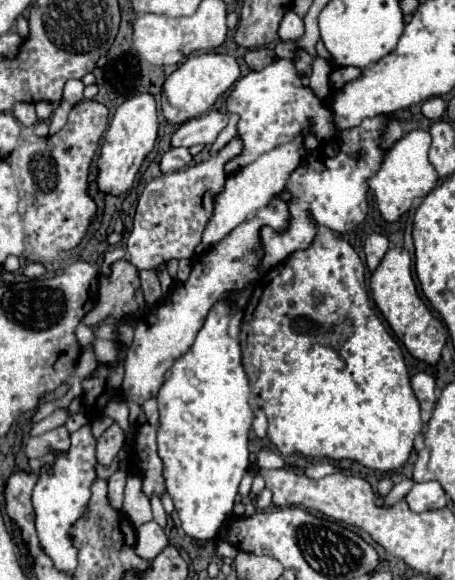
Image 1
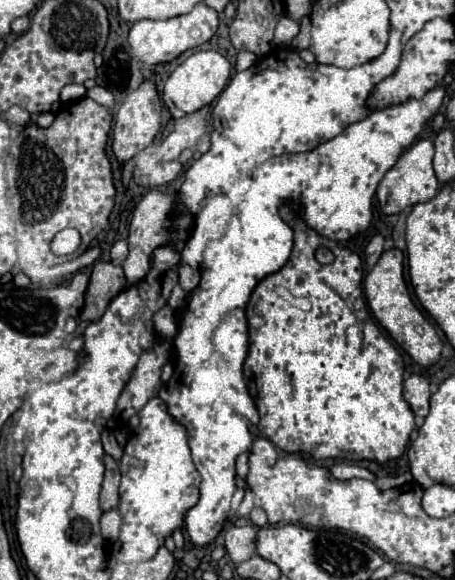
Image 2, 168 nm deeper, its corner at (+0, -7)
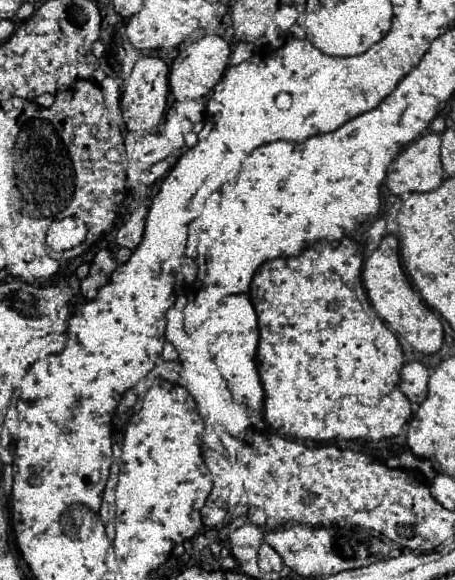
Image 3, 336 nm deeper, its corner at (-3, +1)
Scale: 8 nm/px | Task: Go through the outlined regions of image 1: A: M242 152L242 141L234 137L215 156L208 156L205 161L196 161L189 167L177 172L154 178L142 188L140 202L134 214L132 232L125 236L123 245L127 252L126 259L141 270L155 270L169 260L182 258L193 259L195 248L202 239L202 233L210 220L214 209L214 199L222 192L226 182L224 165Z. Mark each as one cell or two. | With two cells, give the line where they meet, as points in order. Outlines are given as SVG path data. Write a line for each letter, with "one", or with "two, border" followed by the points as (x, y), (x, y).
A: one

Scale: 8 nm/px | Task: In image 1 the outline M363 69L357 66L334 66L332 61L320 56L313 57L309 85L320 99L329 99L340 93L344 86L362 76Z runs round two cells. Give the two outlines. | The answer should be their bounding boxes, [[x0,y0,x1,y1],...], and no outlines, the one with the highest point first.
[[309,56,334,99],[328,66,363,96]]

